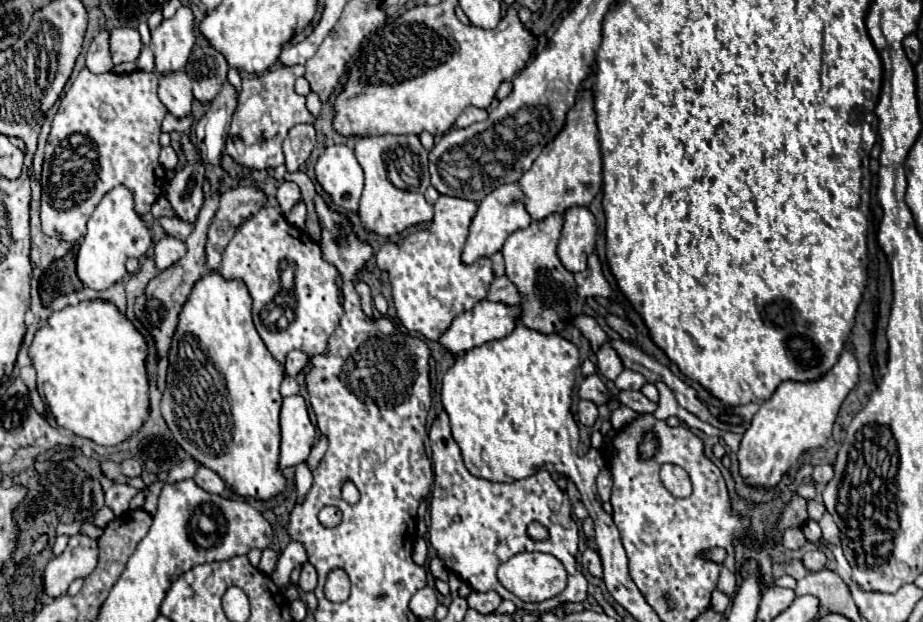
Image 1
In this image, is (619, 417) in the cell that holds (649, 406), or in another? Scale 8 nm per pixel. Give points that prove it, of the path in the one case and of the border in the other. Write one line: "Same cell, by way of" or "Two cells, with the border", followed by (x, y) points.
Two cells, with the border (620, 404), (625, 405), (625, 407), (630, 407), (631, 409), (633, 409), (633, 411), (636, 411), (640, 415)

